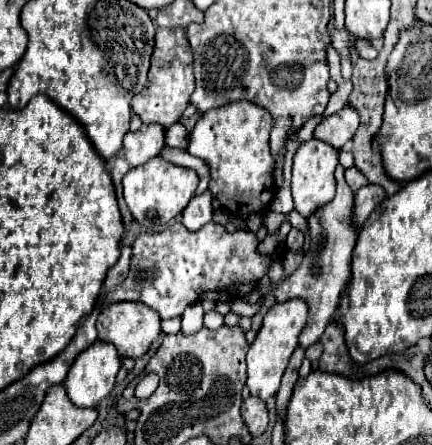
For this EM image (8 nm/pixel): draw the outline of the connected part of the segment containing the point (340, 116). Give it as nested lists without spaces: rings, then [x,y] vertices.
[[[350,105],[342,107],[330,117],[324,117],[324,121],[316,127],[314,137],[320,141],[330,143],[336,149],[342,149],[346,141],[352,139],[354,131],[358,127],[358,113]]]

